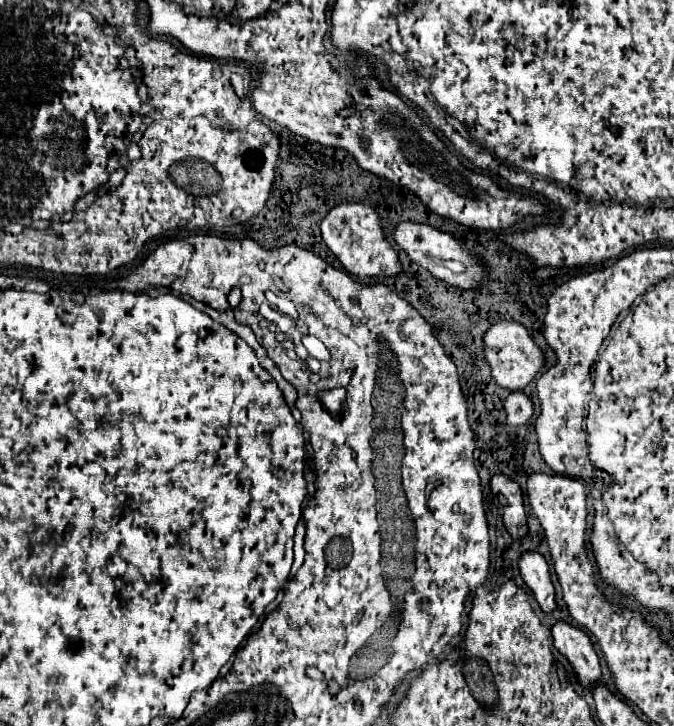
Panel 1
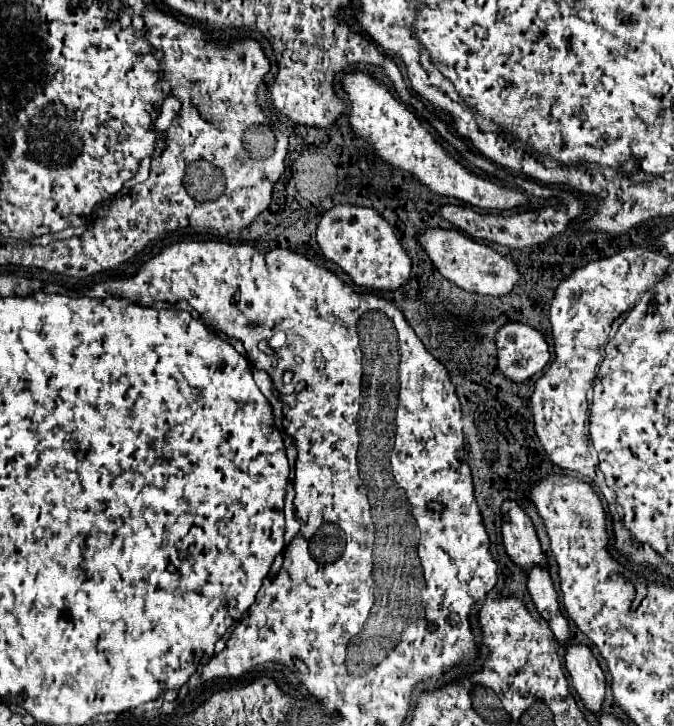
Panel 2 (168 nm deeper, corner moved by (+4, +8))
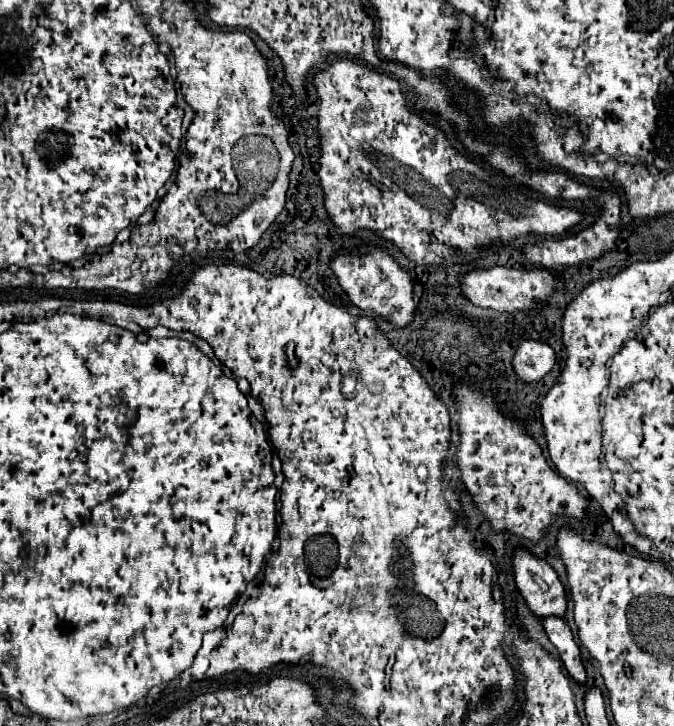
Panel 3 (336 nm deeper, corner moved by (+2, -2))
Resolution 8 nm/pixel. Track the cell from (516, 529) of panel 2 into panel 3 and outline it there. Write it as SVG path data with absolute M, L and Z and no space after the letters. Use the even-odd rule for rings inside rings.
M523 548L515 550L513 566L515 566L517 588L525 598L529 610L537 618L547 616L565 618L567 610L565 588L559 582L555 570L545 560L537 560Z

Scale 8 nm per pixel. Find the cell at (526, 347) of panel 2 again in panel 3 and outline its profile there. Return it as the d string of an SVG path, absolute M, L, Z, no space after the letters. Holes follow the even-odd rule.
M527 340L517 348L513 358L515 374L525 382L539 382L555 364L555 352L549 344Z

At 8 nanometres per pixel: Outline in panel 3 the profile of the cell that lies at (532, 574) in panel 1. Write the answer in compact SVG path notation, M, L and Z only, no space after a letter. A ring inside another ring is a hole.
M547 618L547 622L543 622L545 632L551 640L551 644L557 648L563 666L567 668L569 676L577 682L577 684L585 684L587 682L587 672L581 664L581 656L579 656L579 646L571 634L571 628L567 626L565 620L559 618Z

